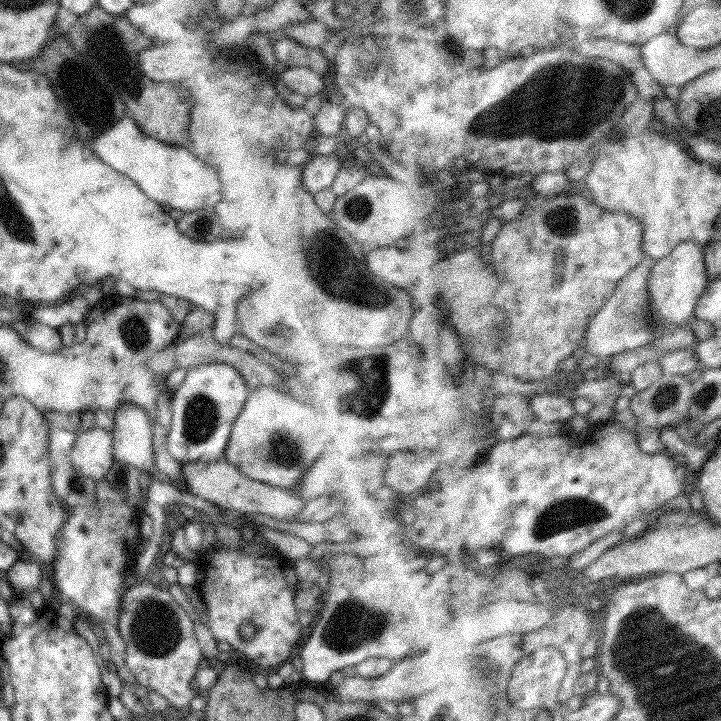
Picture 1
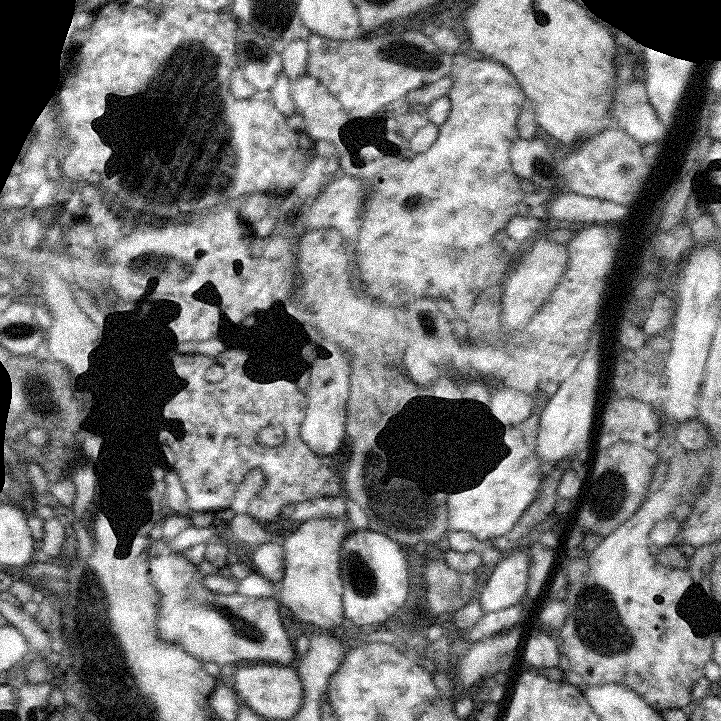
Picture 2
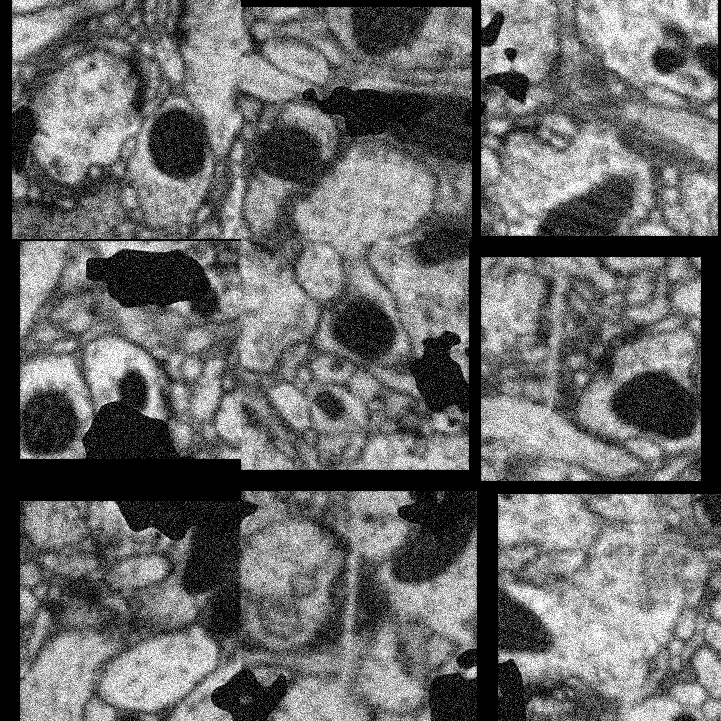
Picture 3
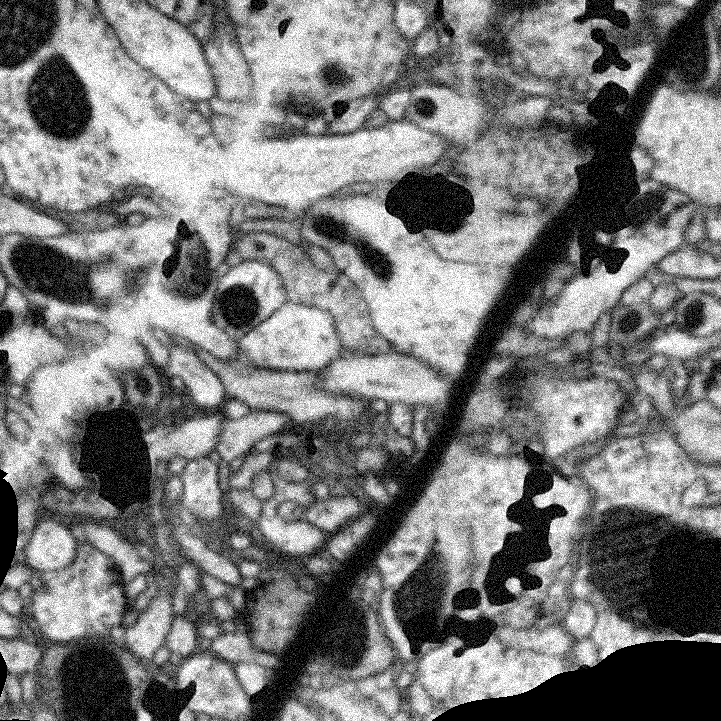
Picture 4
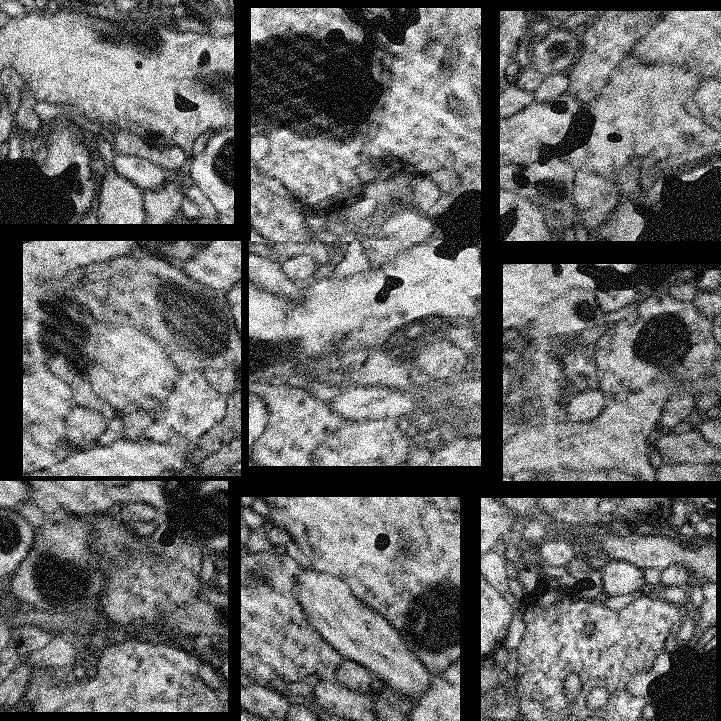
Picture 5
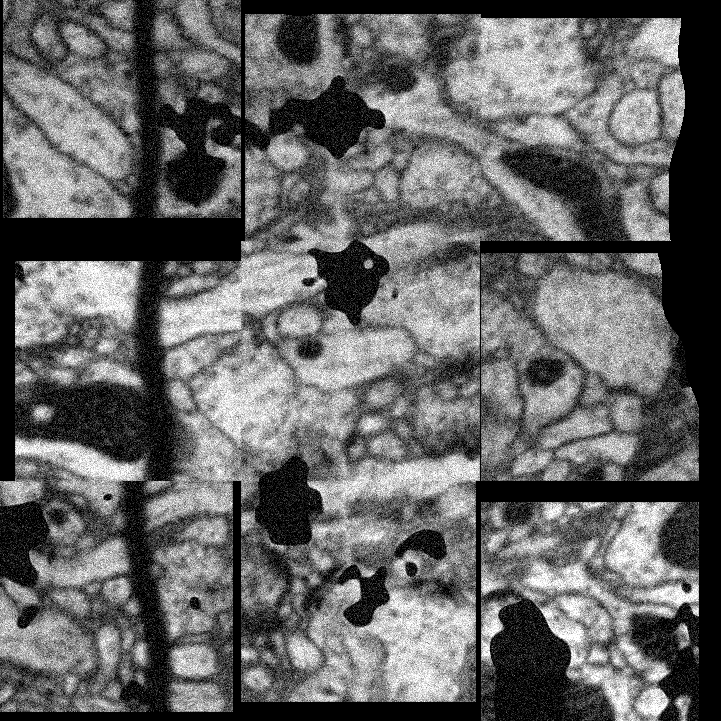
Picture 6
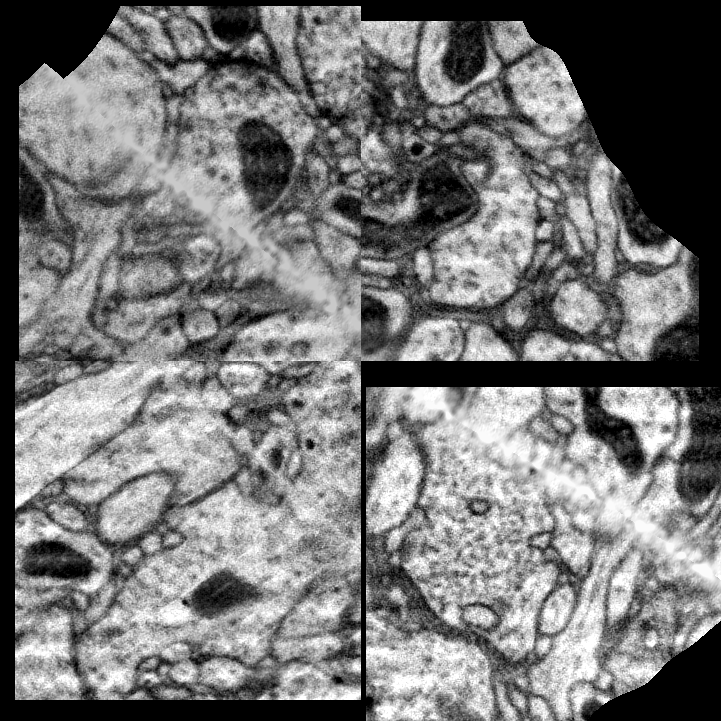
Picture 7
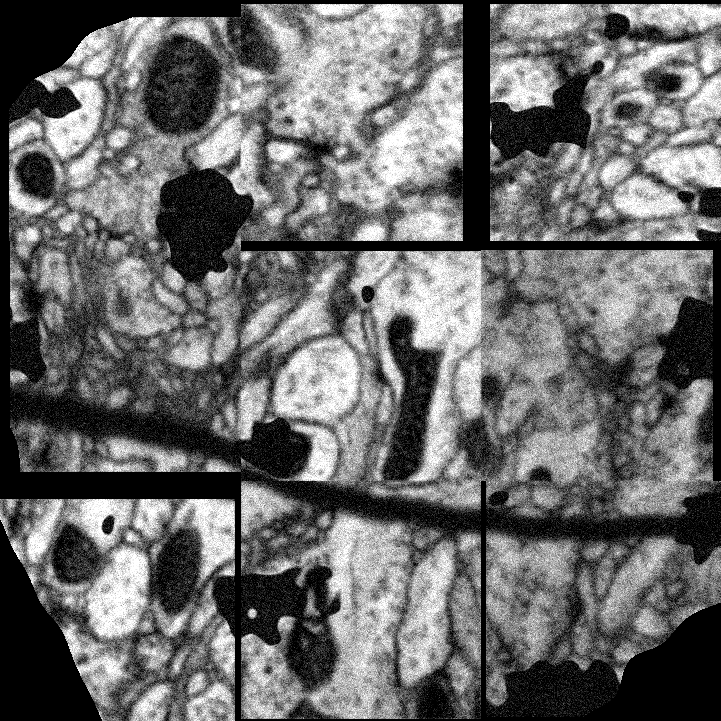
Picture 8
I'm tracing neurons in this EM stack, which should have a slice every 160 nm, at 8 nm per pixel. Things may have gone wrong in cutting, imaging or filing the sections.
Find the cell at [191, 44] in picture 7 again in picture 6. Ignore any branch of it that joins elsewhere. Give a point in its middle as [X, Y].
[125, 14]

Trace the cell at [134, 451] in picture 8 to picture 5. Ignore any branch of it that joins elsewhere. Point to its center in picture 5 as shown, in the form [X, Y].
[160, 206]

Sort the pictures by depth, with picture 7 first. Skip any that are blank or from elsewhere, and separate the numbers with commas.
7, 2, 5, 6, 4, 8, 1, 3

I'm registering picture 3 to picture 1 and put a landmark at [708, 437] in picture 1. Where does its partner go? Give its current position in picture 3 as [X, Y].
[306, 456]

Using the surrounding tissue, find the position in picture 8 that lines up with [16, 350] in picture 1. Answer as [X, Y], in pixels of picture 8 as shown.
[200, 583]

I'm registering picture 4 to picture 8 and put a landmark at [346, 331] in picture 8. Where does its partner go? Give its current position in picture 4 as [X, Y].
[352, 350]

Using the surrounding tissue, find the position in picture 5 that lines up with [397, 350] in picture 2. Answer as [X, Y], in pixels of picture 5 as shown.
[42, 304]

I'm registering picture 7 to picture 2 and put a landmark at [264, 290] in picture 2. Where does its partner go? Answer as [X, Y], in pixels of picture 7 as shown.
[376, 643]

